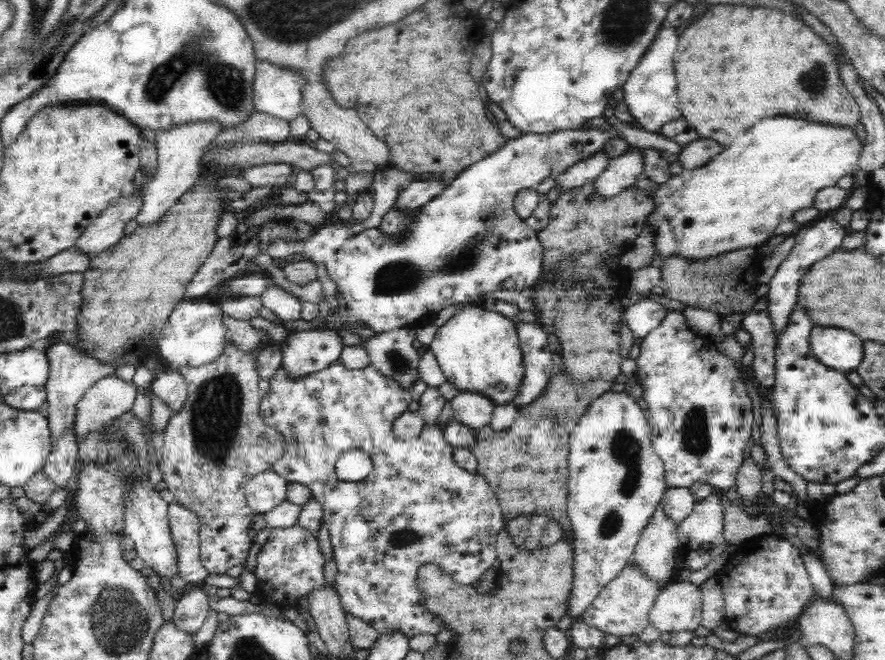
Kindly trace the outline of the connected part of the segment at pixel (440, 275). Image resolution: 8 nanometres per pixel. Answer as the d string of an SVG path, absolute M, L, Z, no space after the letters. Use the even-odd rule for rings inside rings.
M572 128L572 130L548 132L548 134L522 134L509 141L492 154L475 161L465 168L454 180L445 184L437 196L424 204L419 214L411 220L410 227L399 239L386 239L381 228L368 228L356 236L348 237L347 226L336 222L321 226L308 240L277 240L269 245L268 255L272 259L284 258L292 254L306 254L315 265L324 264L330 278L337 284L343 296L343 303L338 308L330 308L323 322L318 327L304 332L291 332L286 342L280 347L281 366L290 378L300 378L338 362L343 349L340 331L368 328L376 334L400 328L414 329L431 324L440 310L456 304L479 306L492 312L499 312L508 317L512 323L517 322L517 315L522 312L516 305L505 300L488 296L496 290L522 290L531 287L539 280L543 271L543 248L537 240L537 232L526 226L525 220L517 216L513 208L516 193L533 189L546 178L558 176L566 168L582 159L602 150L604 145L616 139L617 130L607 128Z

